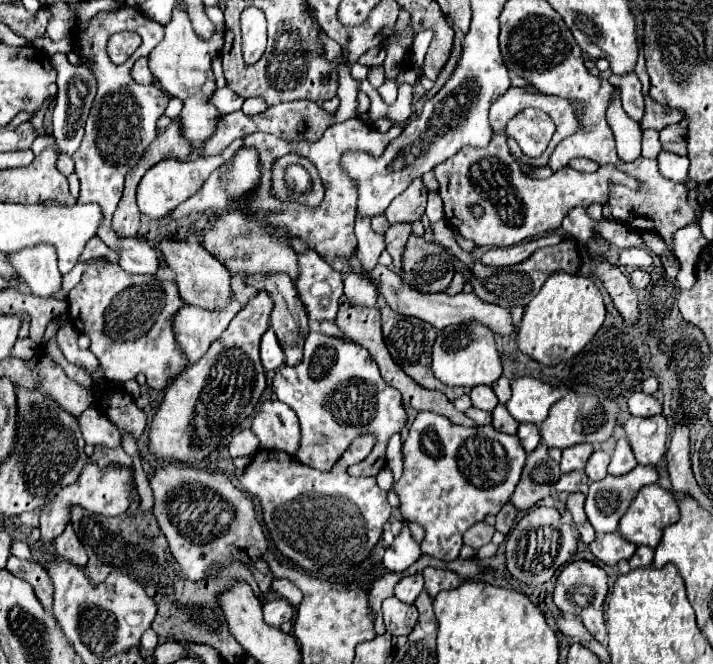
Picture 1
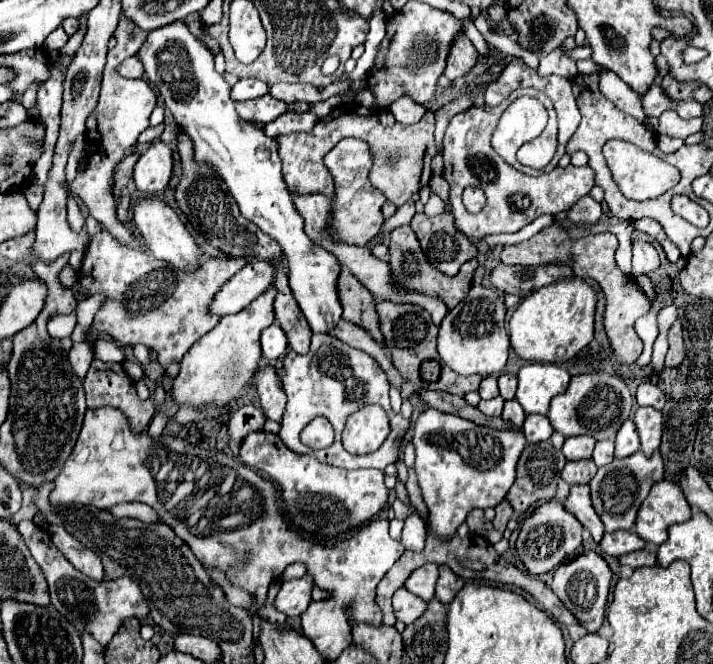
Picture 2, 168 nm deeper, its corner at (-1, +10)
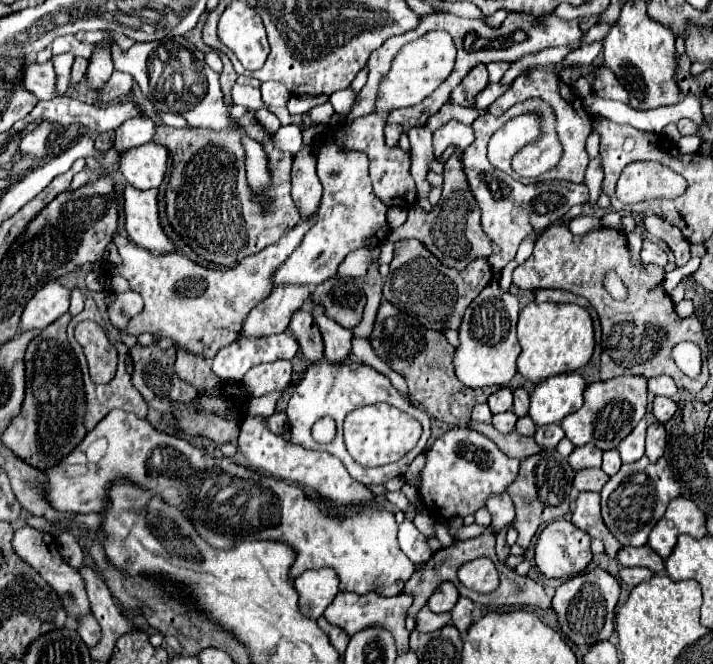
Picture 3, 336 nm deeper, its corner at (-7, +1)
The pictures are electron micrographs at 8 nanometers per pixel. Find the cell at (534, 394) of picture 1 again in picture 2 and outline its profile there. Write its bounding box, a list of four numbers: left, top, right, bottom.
[516,364,570,414]

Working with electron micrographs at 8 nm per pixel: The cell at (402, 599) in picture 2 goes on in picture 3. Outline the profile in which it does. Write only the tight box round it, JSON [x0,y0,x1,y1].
[416,607,452,633]

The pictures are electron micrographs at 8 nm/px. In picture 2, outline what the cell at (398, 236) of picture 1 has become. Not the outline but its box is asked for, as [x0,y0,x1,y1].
[390,226,478,310]

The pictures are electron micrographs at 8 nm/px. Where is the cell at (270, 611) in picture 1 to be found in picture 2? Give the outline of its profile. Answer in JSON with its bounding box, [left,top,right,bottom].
[274,574,312,616]

